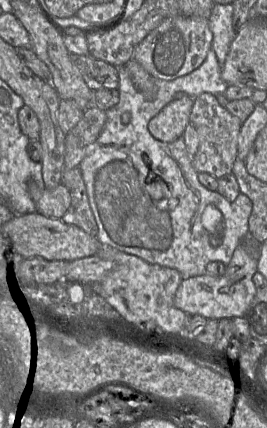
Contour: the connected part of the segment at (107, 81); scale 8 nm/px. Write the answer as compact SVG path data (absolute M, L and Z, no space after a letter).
M90 53L87 55L71 54L71 60L93 91L119 87L118 67L95 58Z

